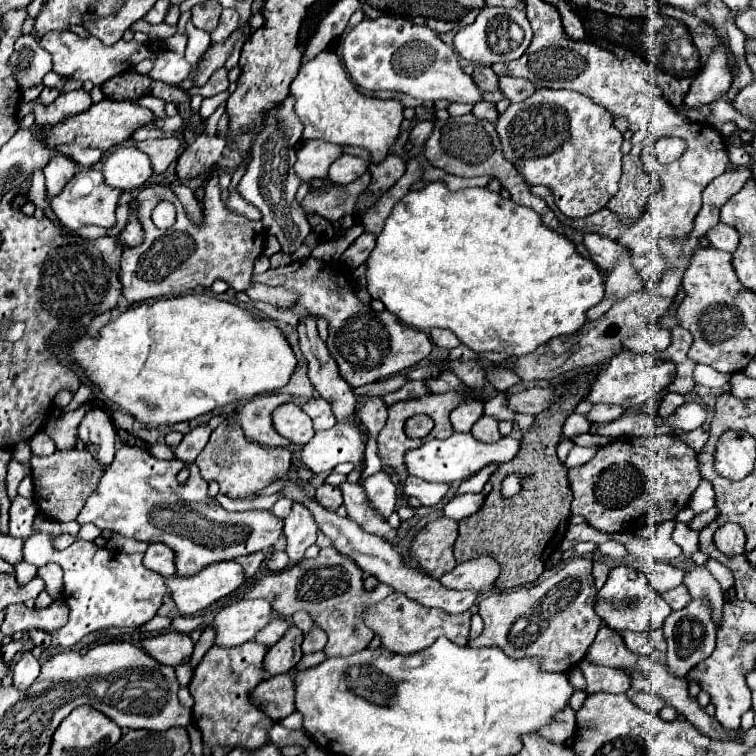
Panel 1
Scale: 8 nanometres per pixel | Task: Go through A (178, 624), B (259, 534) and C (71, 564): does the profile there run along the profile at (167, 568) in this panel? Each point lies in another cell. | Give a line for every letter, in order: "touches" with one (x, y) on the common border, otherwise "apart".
A: apart
B: touches (172, 552)
C: touches (150, 569)

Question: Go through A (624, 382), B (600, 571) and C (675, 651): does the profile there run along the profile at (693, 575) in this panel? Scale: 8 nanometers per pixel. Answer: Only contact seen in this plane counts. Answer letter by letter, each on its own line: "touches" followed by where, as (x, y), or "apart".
A: apart
B: apart
C: touches (709, 607)

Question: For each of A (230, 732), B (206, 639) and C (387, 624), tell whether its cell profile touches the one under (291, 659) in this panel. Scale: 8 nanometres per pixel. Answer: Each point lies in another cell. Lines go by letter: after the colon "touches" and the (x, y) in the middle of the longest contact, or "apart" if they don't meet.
A: touches (263, 660)
B: apart
C: apart

